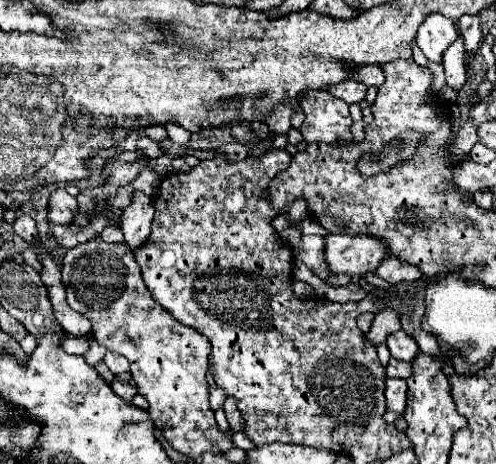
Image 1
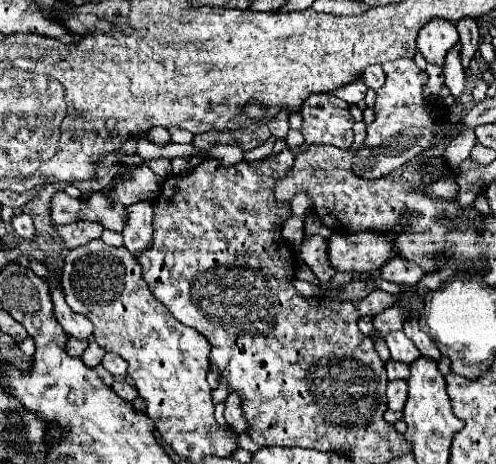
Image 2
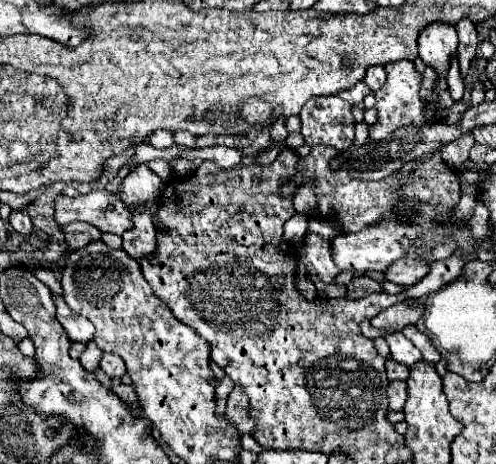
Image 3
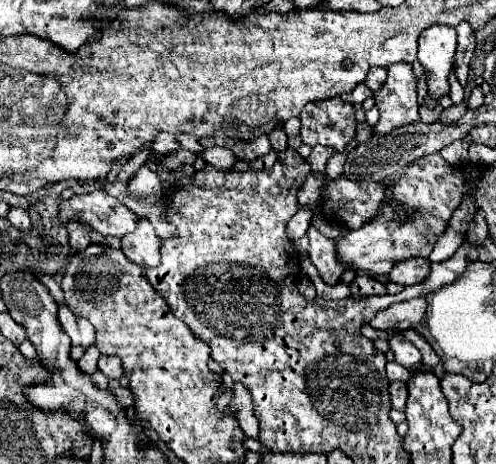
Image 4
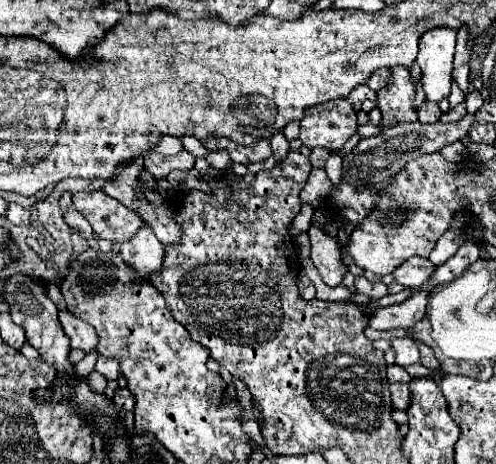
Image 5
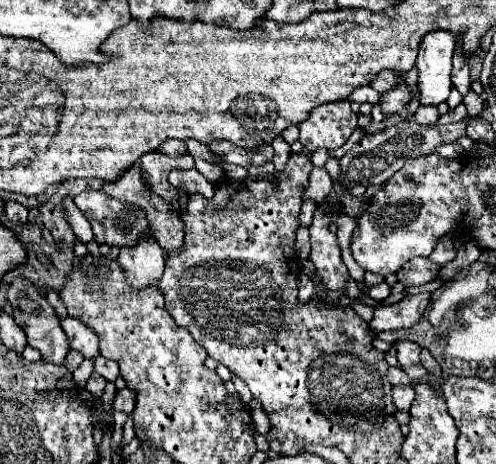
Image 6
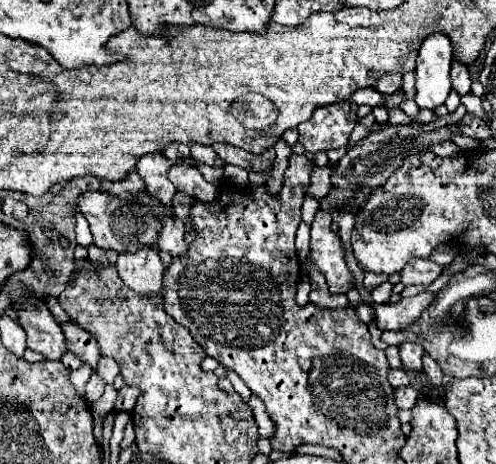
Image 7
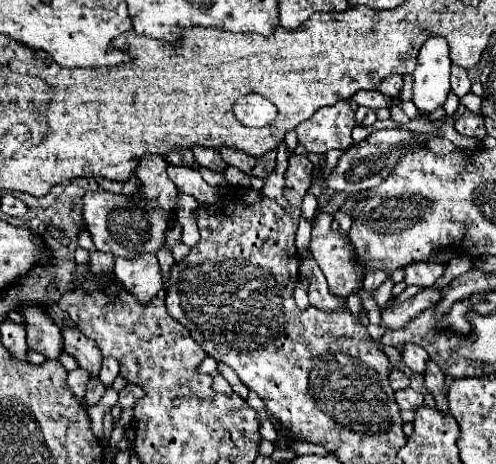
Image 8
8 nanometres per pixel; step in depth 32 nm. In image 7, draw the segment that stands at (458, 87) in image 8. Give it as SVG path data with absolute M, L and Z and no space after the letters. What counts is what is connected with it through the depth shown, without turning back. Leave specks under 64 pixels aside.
M454 60L454 64L452 64L452 88L460 96L464 96L464 94L470 92L470 84L472 82L470 82L470 76L468 76L468 66L460 66Z

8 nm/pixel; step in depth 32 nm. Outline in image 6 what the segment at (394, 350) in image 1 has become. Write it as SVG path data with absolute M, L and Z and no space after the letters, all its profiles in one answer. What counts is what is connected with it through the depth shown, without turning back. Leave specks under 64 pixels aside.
M400 340L396 344L398 348L398 362L402 368L408 368L408 366L418 366L420 364L420 346L414 344L414 342L408 342L408 340Z

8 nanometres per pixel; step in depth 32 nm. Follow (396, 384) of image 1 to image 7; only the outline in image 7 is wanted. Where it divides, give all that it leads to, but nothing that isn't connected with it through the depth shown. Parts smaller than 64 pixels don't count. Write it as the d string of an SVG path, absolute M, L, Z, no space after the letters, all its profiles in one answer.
M412 386L410 388L398 388L394 390L394 400L396 400L396 406L400 410L412 410L416 406L416 402L420 400L420 392L414 390Z

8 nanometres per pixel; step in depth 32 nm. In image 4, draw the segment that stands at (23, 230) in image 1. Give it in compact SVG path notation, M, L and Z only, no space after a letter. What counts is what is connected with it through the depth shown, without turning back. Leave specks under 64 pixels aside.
M10 208L8 216L6 216L16 228L28 228L30 224L30 216L28 216L28 210L24 208Z

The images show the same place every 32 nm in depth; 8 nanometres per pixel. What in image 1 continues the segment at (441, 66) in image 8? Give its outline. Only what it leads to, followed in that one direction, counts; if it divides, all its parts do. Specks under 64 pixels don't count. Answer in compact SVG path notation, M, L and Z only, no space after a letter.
M428 16L424 24L418 28L416 44L428 58L428 62L442 64L444 50L458 38L454 22L444 16Z

